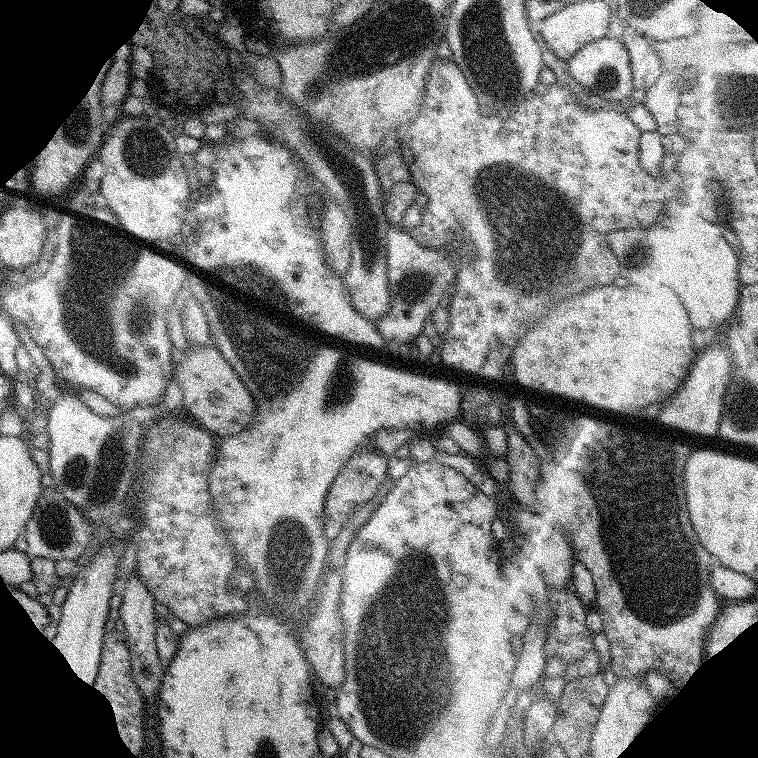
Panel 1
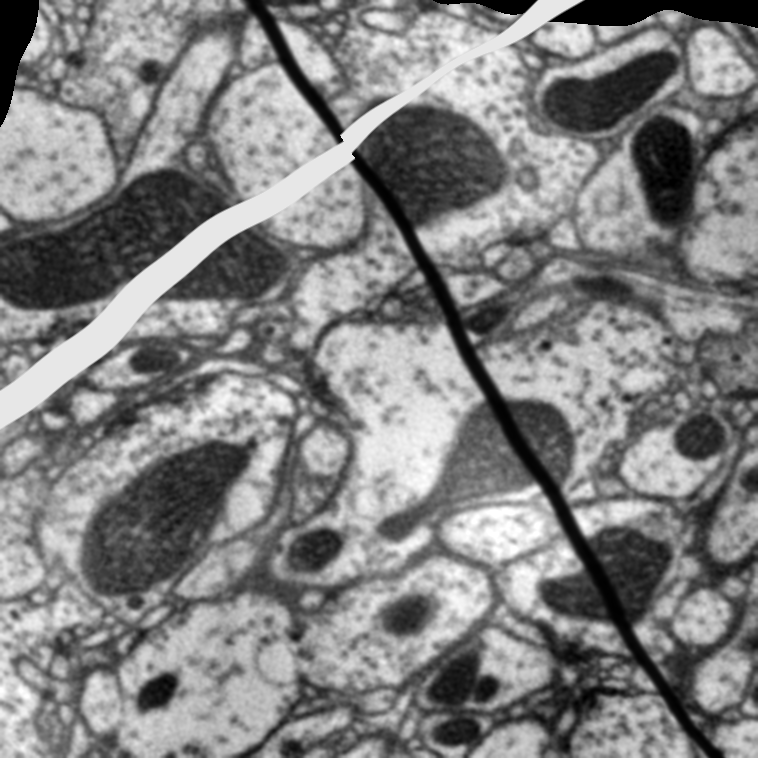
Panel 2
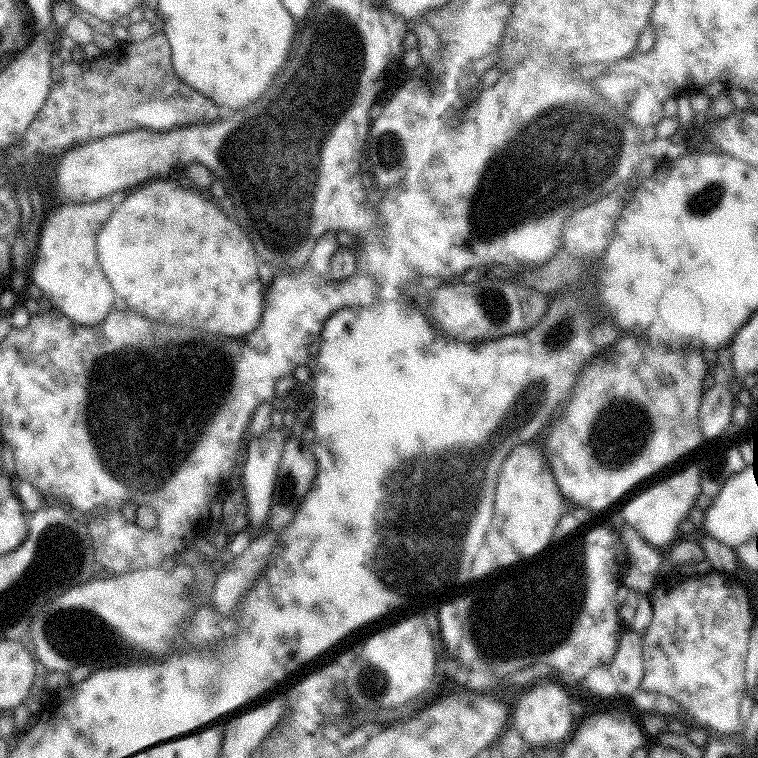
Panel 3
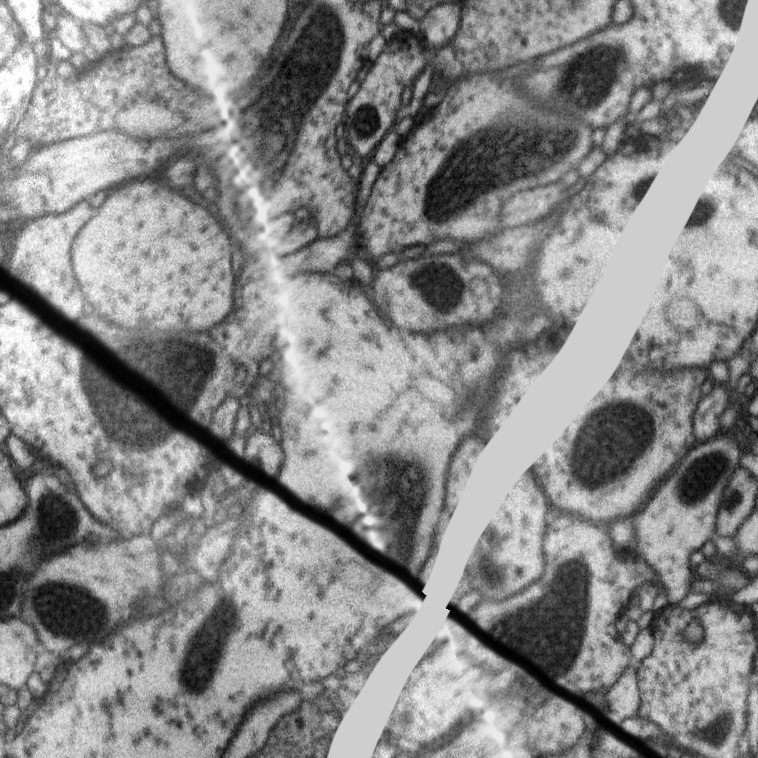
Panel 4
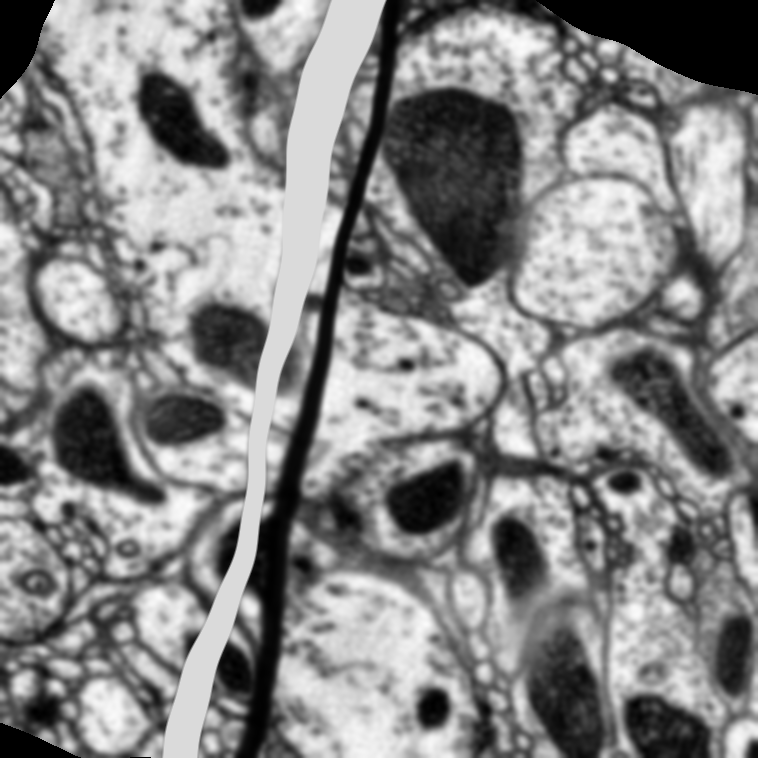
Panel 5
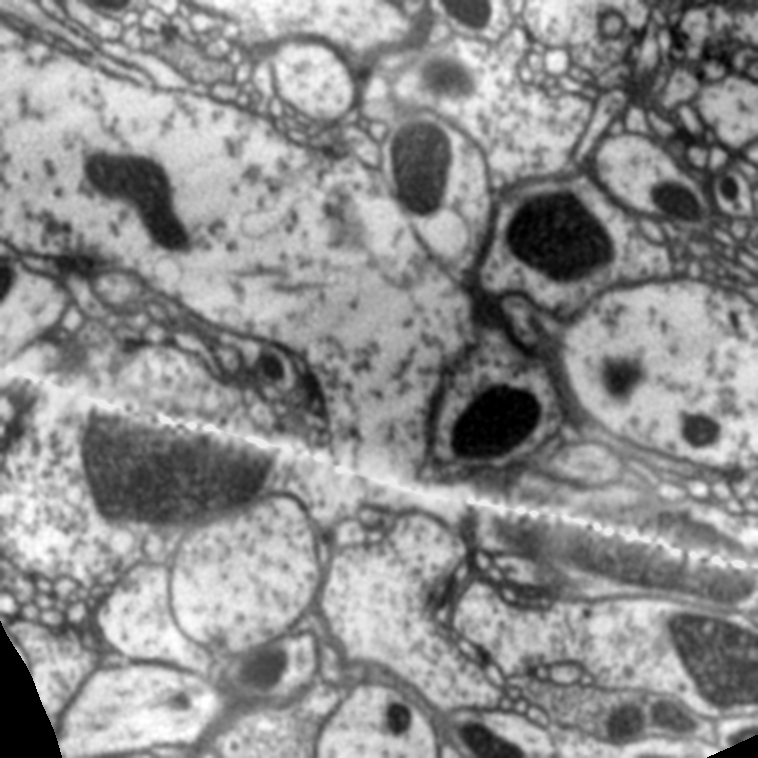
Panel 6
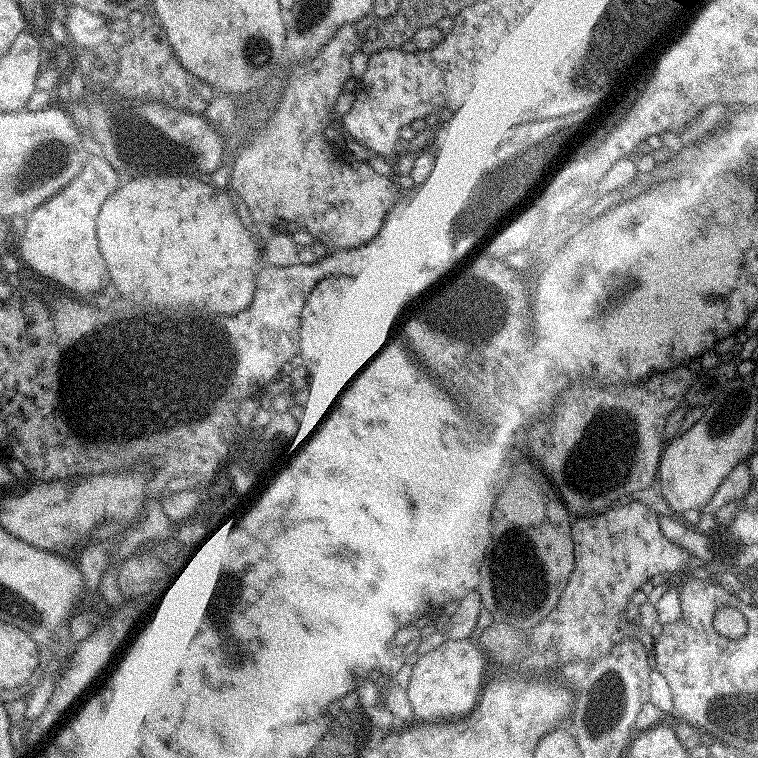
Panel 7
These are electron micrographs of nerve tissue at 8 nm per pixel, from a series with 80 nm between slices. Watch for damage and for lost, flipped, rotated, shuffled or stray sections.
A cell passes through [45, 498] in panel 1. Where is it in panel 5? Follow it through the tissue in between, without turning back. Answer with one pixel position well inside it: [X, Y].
[166, 683]

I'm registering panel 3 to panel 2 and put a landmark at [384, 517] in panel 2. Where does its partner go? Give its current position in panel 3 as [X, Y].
[526, 385]

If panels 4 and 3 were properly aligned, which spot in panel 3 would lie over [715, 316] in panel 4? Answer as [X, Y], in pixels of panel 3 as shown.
[713, 313]

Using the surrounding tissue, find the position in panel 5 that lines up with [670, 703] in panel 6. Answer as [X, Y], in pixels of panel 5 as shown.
[714, 679]

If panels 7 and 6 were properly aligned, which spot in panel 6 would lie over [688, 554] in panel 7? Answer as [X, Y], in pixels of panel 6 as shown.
[599, 100]

